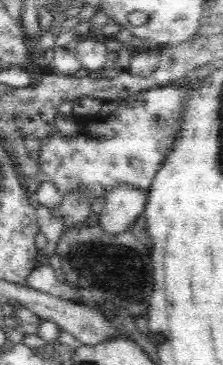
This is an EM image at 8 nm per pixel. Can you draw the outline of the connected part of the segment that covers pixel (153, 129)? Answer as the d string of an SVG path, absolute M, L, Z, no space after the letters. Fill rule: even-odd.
M205 69L186 75L175 84L158 85L116 102L104 101L94 116L82 116L84 119L79 120L74 115L79 129L77 135L66 137L56 129L40 147L40 173L36 180L40 185L51 181L62 198L80 190L94 206L95 199L98 202L103 197L105 201L109 191L120 184L132 184L147 195L154 176L171 150L173 137L180 131L183 103L189 91L203 80L203 72Z

